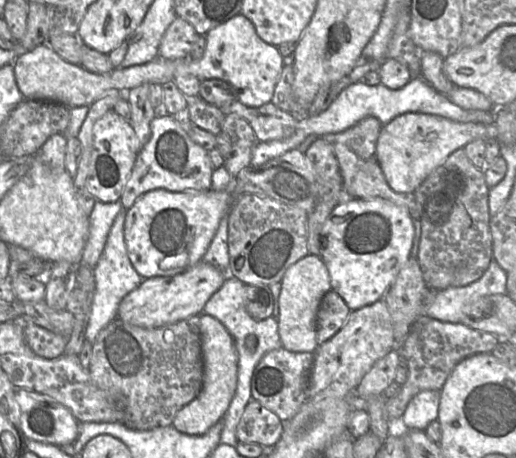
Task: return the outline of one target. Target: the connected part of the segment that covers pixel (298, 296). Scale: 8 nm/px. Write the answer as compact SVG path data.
M308 254L291 265L281 280L279 295L278 333L282 347L291 352L312 352L318 343L316 317L323 296L331 290L330 275L325 262L317 255Z

